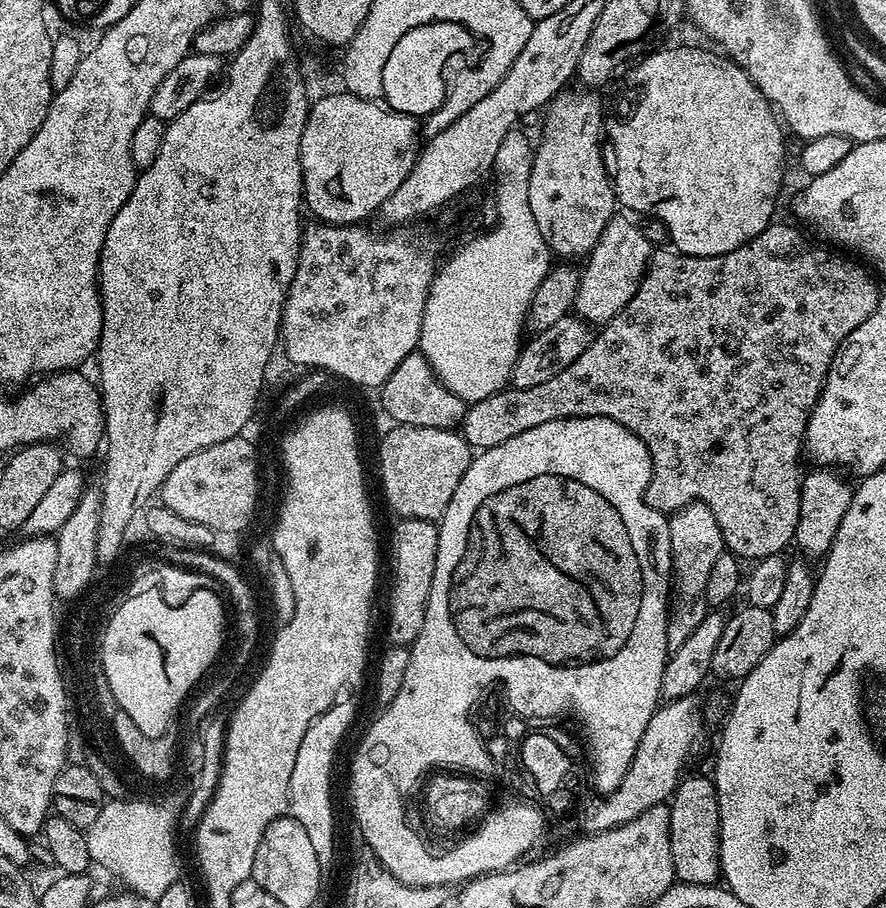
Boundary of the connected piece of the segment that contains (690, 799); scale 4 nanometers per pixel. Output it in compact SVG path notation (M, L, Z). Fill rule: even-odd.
M685 775L670 803L670 854L674 854L677 881L685 884L712 884L720 875L720 807L716 781L711 775Z

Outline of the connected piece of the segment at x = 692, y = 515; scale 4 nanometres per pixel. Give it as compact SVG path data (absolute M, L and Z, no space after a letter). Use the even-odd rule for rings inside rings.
M700 501L682 507L669 517L672 547L672 579L666 622L666 642L669 649L682 646L710 611L706 602L706 582L718 554L725 552L722 530L708 506Z

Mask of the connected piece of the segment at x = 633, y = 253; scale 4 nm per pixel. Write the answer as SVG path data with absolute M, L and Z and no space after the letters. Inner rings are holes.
M617 214L606 222L606 230L598 234L598 242L592 247L582 264L580 281L576 287L575 315L587 320L593 326L610 323L621 310L634 298L638 286L644 281L648 262L652 258L654 245L648 236L627 215Z

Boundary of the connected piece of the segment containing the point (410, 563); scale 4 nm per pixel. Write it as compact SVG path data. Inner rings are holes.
M430 520L395 521L396 529L392 532L392 541L386 544L386 556L392 559L392 589L388 592L388 641L392 646L411 646L422 630L426 618L426 606L430 598L430 586L434 586L434 566L438 558L439 527Z

